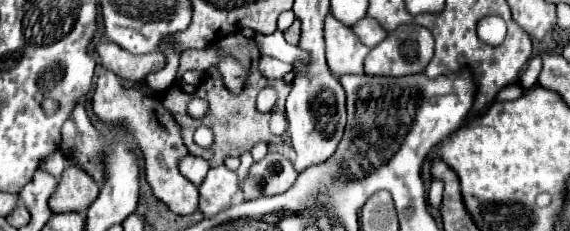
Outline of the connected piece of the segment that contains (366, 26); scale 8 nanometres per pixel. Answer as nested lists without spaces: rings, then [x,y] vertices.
[[[368,17],[360,19],[360,21],[352,27],[352,31],[354,31],[354,33],[358,35],[358,39],[360,39],[362,43],[366,43],[368,47],[376,47],[376,45],[386,37],[386,31],[378,25],[378,21],[368,19]]]

